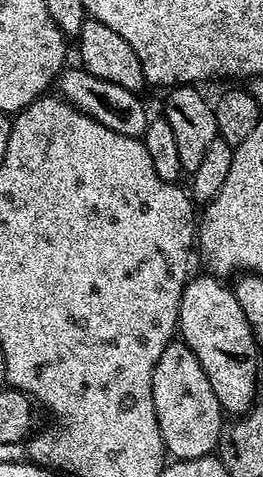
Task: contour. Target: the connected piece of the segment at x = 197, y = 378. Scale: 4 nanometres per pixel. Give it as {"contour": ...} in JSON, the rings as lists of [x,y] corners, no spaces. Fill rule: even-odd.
{"contour":[[[173,339],[166,351],[162,351],[154,367],[152,394],[158,427],[169,458],[185,461],[217,452],[226,414],[218,403],[218,395],[214,395],[214,387],[210,387],[210,379],[206,379],[206,371],[202,371],[202,363],[198,363],[198,355],[194,355],[183,340]]]}

